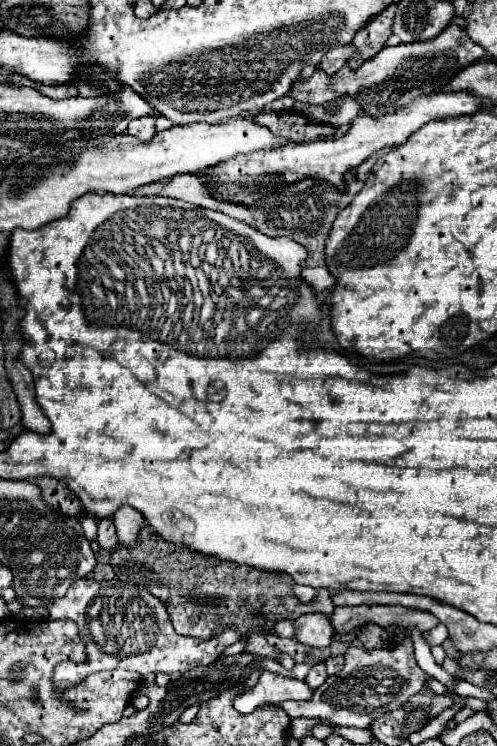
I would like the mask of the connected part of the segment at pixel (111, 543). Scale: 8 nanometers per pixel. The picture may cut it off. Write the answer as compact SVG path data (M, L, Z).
M101 519L99 521L99 533L97 533L97 543L103 549L115 549L119 545L117 541L117 533L113 529L113 521L111 519Z

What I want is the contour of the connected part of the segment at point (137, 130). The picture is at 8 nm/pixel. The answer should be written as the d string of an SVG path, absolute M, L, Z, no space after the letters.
M149 115L149 117L139 117L139 119L131 121L127 127L127 133L135 135L135 137L141 139L141 141L153 139L153 135L157 133L157 131L155 131L155 117Z

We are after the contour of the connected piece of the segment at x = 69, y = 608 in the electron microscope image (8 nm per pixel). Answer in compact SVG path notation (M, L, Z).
M79 579L69 587L65 597L47 605L51 619L71 619L79 627L79 635L87 647L87 661L91 673L109 669L127 669L141 675L149 673L185 673L197 665L213 663L225 647L241 639L239 631L229 625L221 635L211 639L195 639L179 635L169 619L167 605L141 587L129 587L117 579L101 583L95 579Z

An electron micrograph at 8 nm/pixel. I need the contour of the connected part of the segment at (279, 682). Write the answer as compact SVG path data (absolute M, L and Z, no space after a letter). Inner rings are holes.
M263 671L259 677L259 683L253 691L247 691L235 699L235 709L241 713L251 713L255 707L263 703L281 703L287 699L309 699L313 695L313 689L307 687L301 679L283 677L279 673Z

